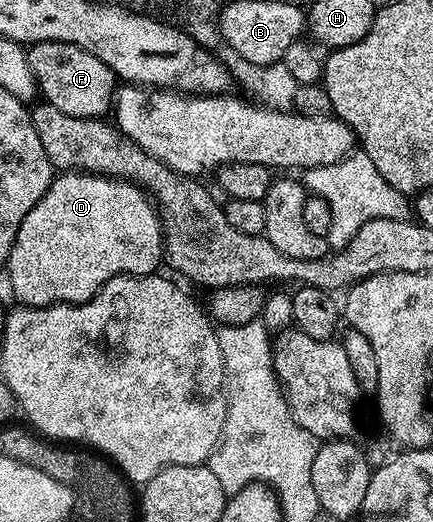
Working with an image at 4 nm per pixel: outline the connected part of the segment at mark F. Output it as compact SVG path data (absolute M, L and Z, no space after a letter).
M51 40L38 42L28 48L30 70L34 70L34 78L38 92L50 106L58 106L62 114L70 114L70 118L94 120L109 115L114 104L118 87L118 78L94 54L82 50L73 44Z

